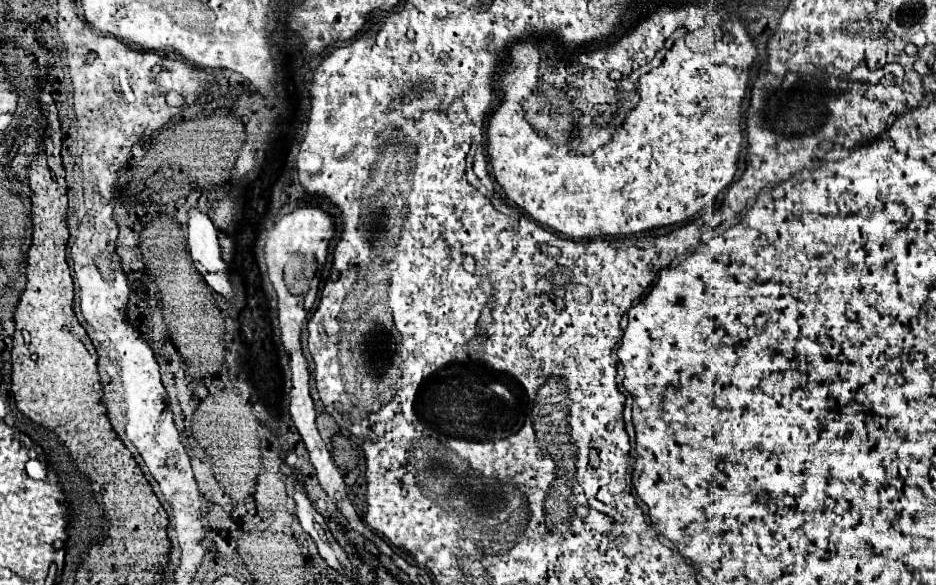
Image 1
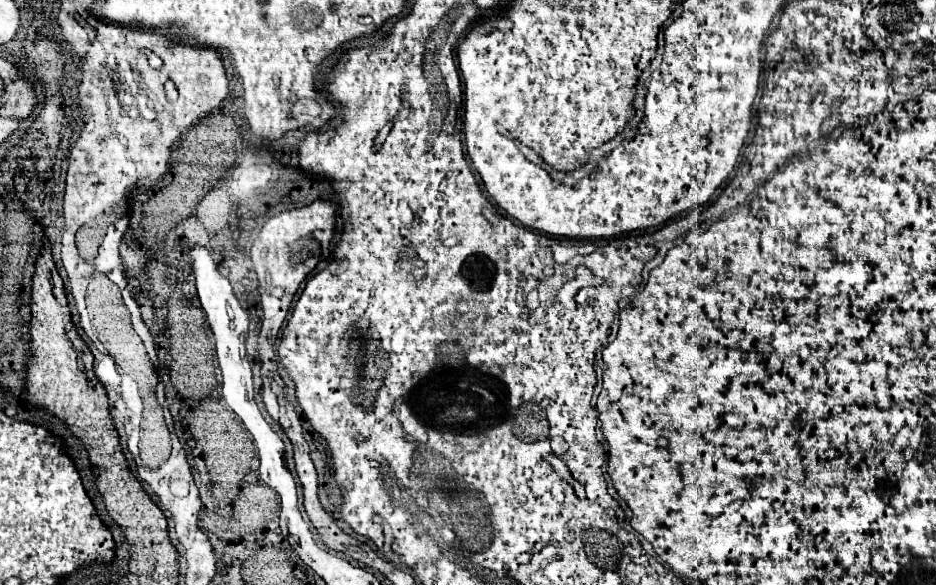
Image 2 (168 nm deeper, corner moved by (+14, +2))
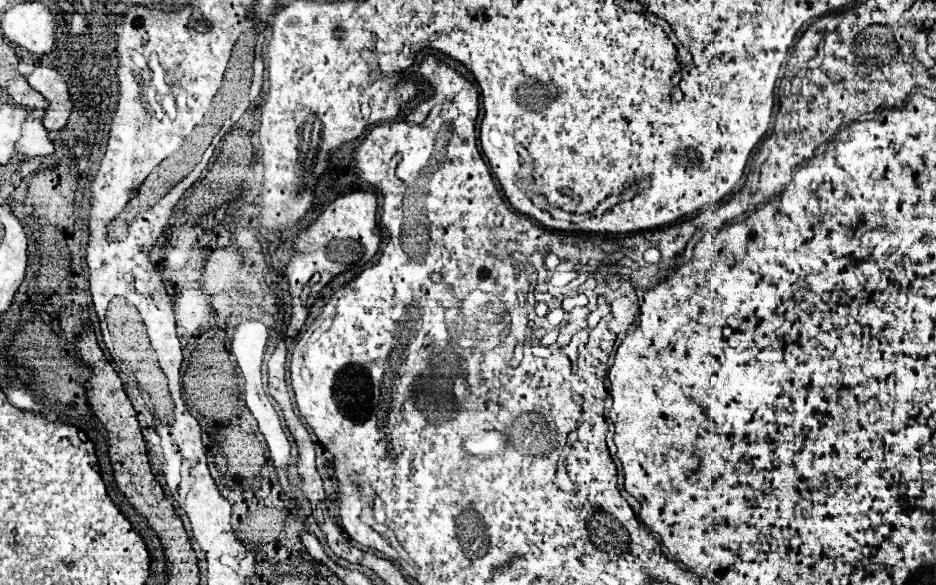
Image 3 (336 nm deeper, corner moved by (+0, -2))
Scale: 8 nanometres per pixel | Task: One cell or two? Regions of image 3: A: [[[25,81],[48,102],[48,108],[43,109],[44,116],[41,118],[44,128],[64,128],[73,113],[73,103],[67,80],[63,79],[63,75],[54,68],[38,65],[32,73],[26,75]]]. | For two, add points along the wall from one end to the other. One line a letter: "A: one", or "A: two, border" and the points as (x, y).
A: one

